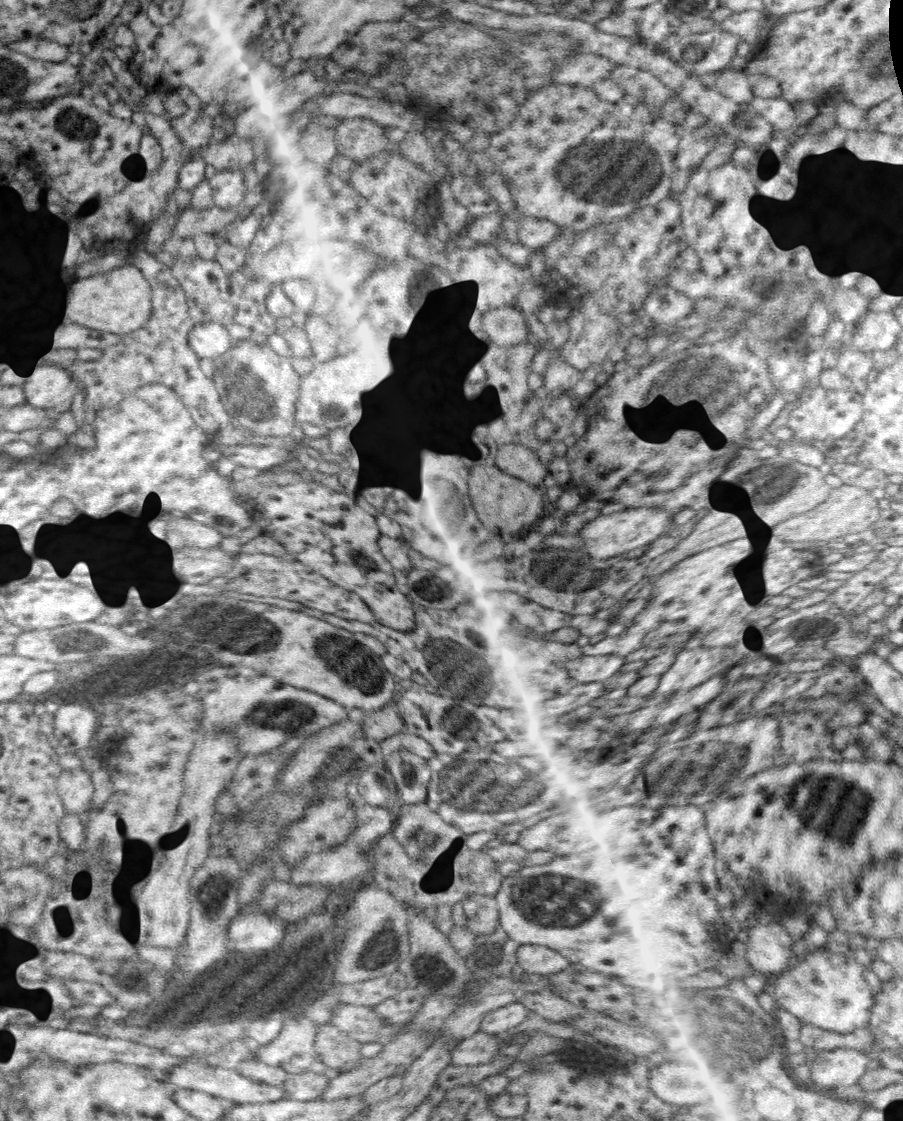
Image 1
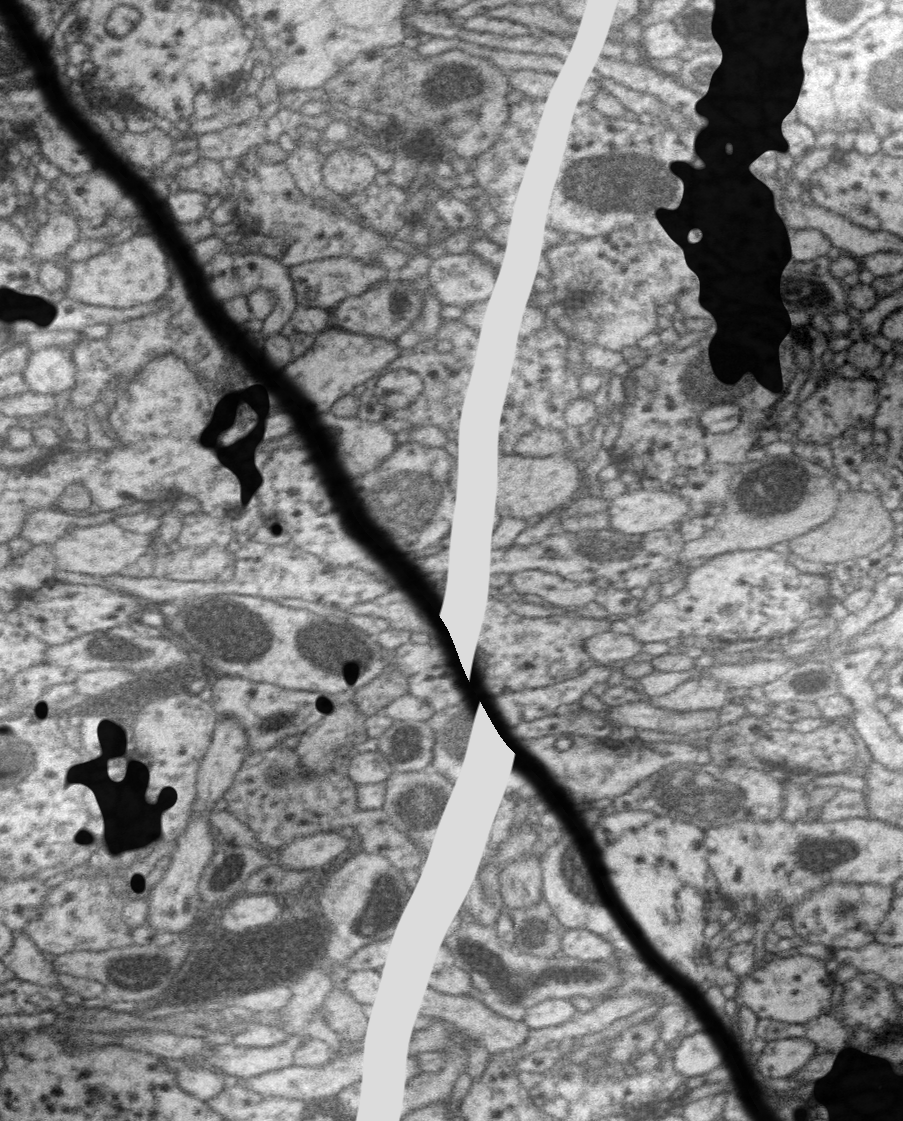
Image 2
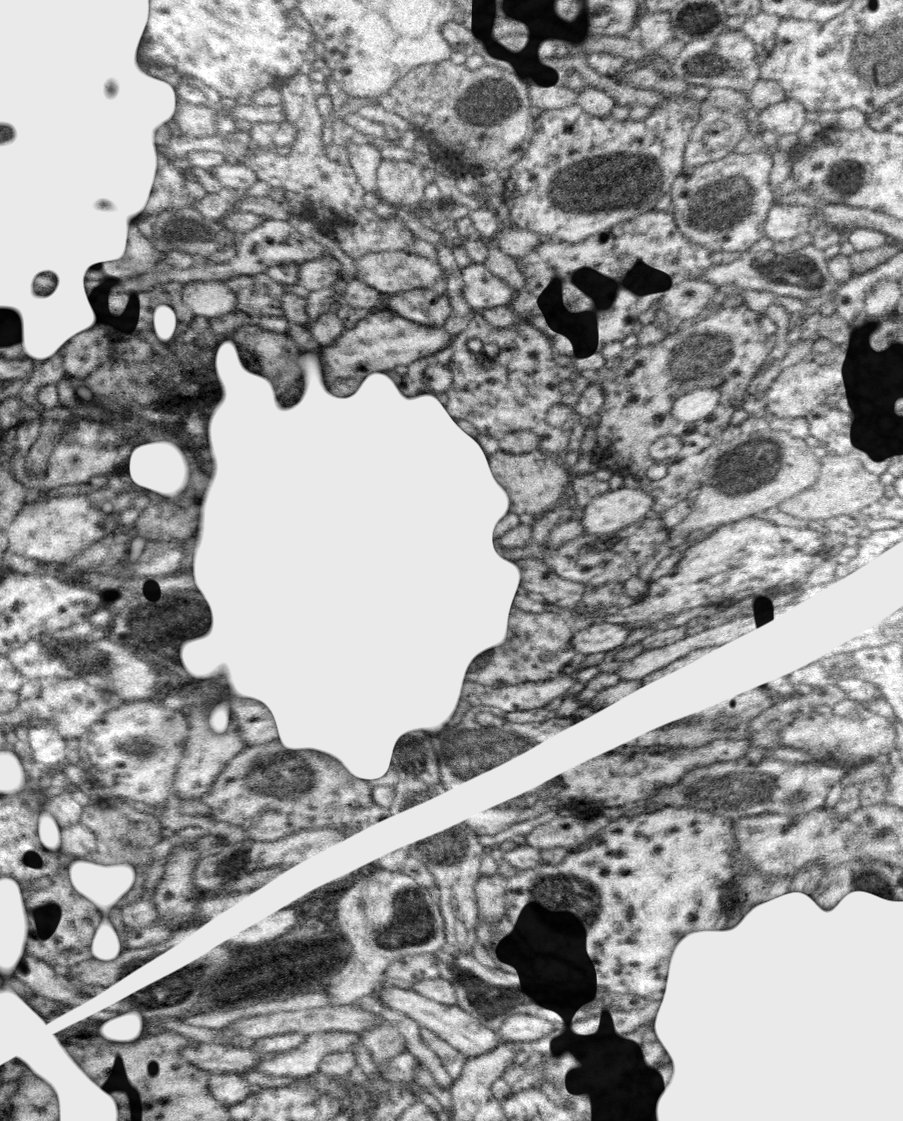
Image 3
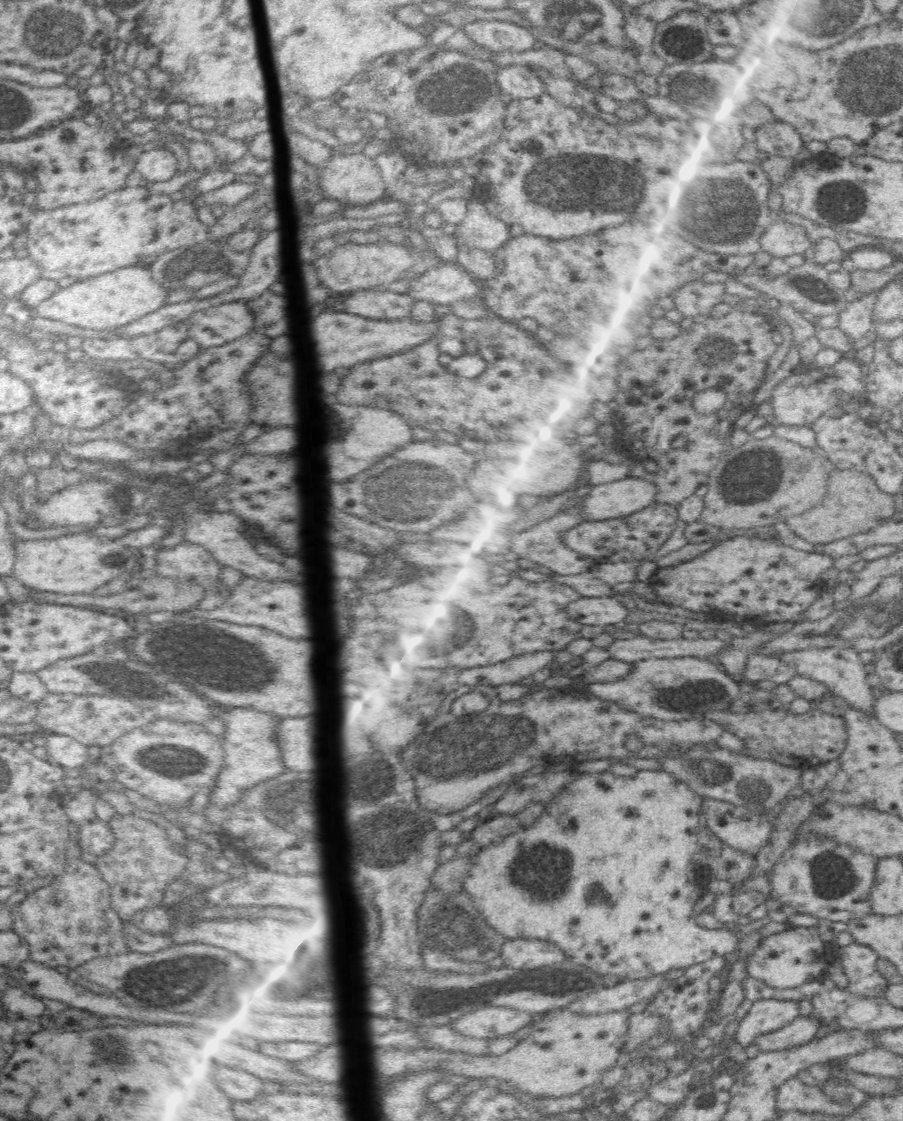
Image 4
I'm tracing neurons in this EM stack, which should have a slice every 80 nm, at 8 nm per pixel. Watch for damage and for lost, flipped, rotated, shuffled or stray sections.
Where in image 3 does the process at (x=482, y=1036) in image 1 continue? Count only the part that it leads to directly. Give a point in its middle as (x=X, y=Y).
(x=460, y=1030)

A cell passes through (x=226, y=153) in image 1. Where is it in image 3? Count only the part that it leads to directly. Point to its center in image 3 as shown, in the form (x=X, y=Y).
(x=334, y=192)

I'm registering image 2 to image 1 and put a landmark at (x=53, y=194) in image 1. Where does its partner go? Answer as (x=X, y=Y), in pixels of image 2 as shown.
(x=55, y=170)

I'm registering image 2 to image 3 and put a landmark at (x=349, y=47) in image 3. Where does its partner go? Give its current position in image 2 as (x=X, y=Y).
(x=288, y=42)

